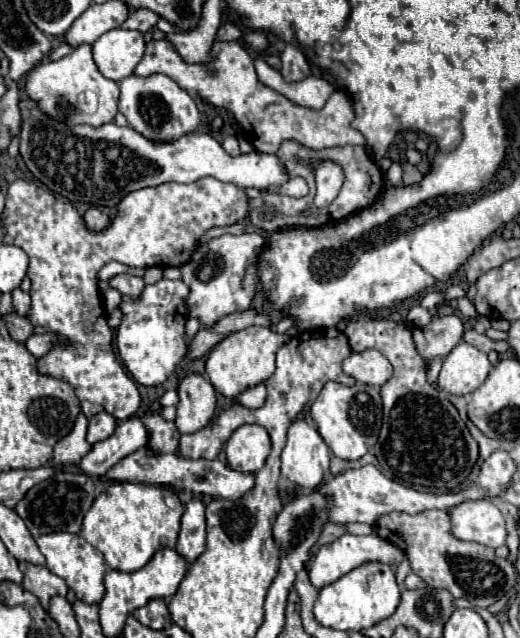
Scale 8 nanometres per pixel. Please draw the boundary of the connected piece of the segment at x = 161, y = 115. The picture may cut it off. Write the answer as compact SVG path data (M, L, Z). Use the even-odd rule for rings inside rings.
M127 76L119 82L119 112L127 118L127 124L151 142L173 142L199 128L201 118L195 100L181 90L169 76Z

